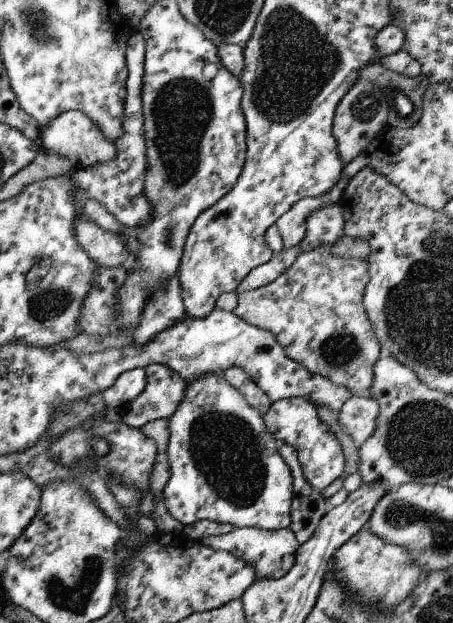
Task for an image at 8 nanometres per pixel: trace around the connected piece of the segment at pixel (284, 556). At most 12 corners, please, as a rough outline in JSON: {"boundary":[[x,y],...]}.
{"boundary":[[232,527],[200,542],[236,555],[254,580],[278,579],[294,564],[289,527]]}

